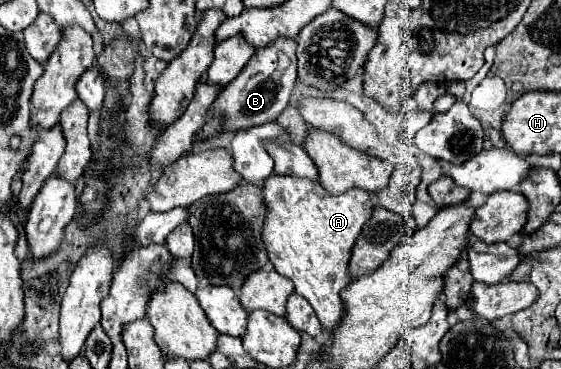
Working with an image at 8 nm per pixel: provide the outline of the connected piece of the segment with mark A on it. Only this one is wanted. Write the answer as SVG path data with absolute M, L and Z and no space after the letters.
M271 174L263 182L261 198L267 212L261 234L269 260L279 274L293 280L295 292L313 306L323 330L331 332L343 318L339 292L351 282L347 276L351 248L361 232L361 226L373 214L369 194L355 188L331 196L319 182L289 174Z

